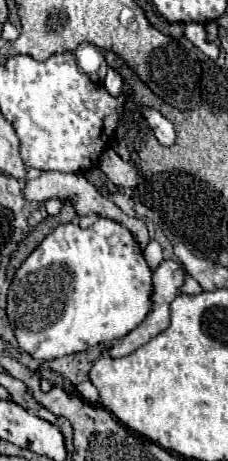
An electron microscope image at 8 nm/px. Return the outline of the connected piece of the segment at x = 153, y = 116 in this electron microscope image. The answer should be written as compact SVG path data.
M139 106L139 110L143 112L145 120L147 120L149 126L153 128L153 132L155 132L159 144L163 144L163 146L171 146L171 144L175 142L175 130L173 130L173 124L171 124L165 116L161 116L157 110L153 110L153 108Z

